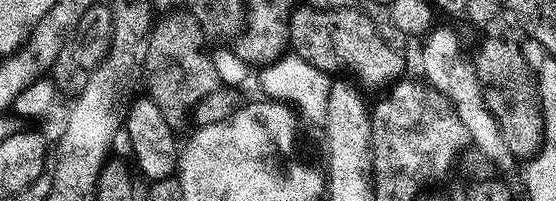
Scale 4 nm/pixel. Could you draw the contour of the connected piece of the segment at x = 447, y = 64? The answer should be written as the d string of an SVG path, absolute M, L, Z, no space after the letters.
M436 26L427 33L422 41L423 53L419 60L423 63L422 79L440 91L456 108L457 117L468 131L470 143L481 150L481 154L489 154L497 162L512 159L509 146L505 146L505 138L501 138L501 126L497 126L495 116L489 114L483 98L483 88L475 73L474 63L463 53L463 44L459 36L451 28Z

